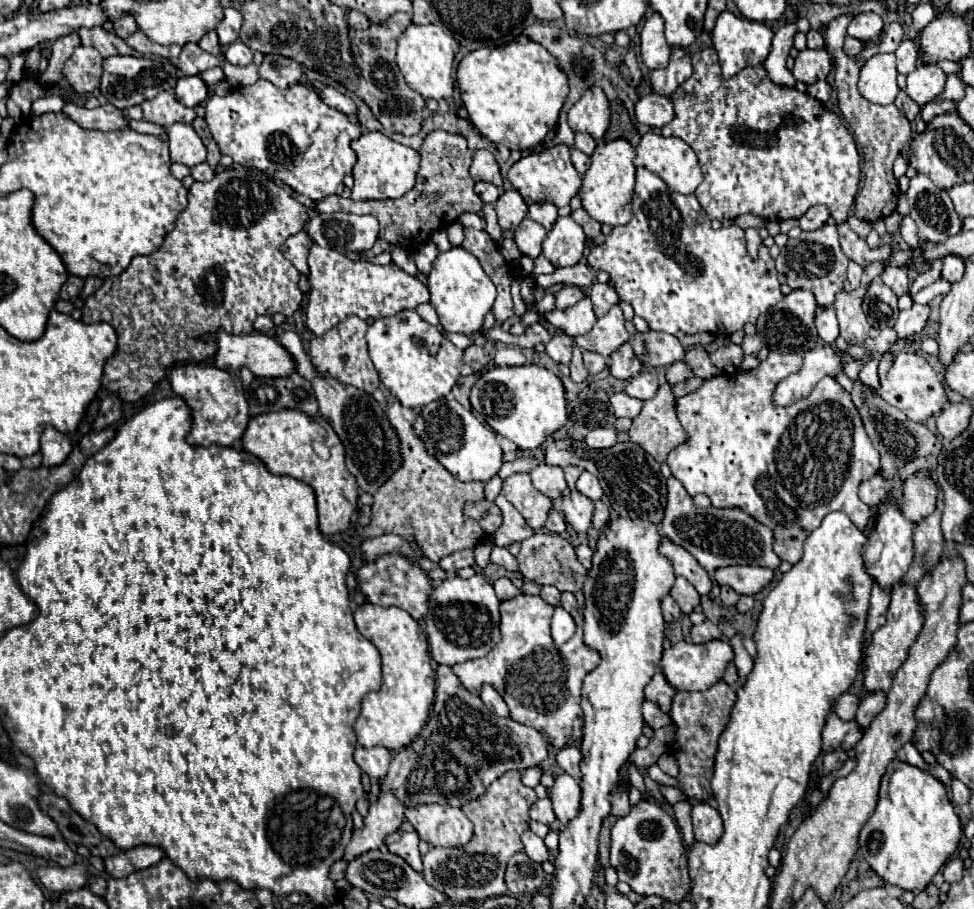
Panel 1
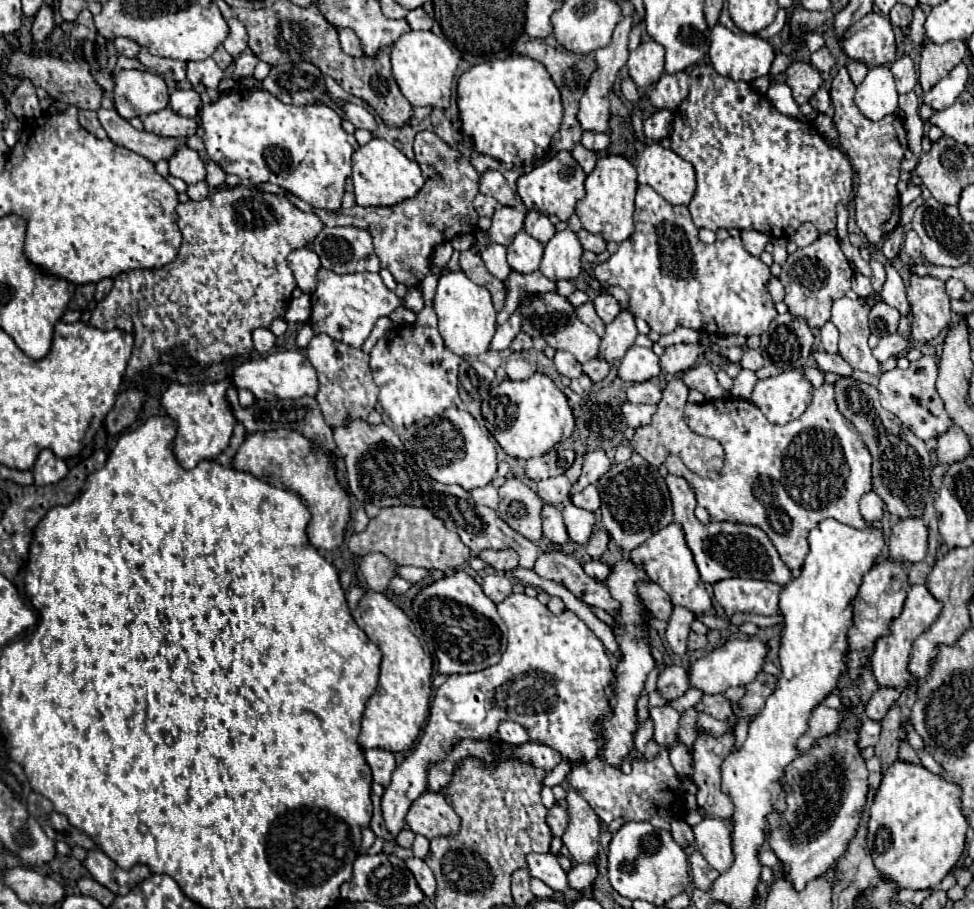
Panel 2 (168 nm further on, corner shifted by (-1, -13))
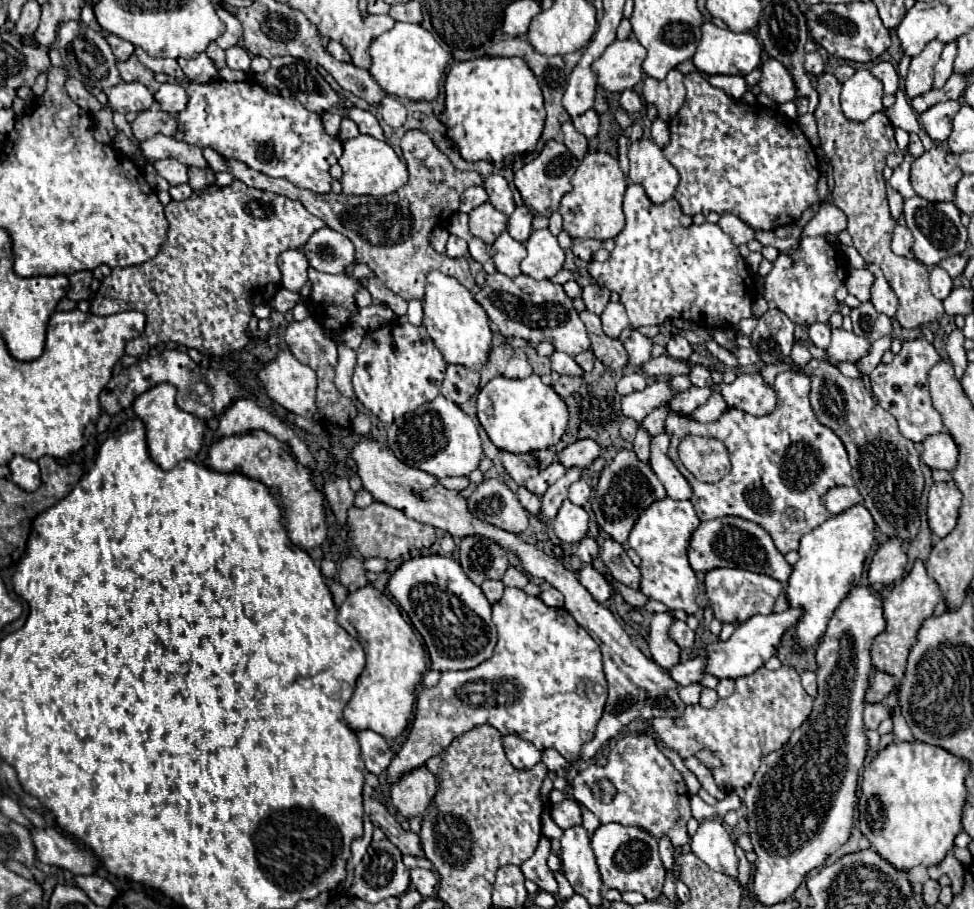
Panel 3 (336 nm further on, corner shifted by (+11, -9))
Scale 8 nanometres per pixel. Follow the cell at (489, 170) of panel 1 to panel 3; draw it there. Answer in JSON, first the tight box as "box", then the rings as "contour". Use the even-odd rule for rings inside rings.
{"box":[484,174,514,214],"contour":[[[488,174],[484,178],[484,190],[488,192],[488,198],[490,198],[490,204],[504,212],[504,214],[512,214],[514,212],[514,200],[512,200],[512,192],[510,192],[510,186],[508,182],[500,176],[500,174]]]}

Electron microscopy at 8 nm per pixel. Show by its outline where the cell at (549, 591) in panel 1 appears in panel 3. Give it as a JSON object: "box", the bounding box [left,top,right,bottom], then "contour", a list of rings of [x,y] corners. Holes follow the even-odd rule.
{"box":[540,588,564,606],"contour":[[[550,588],[550,590],[542,592],[540,598],[542,598],[542,602],[544,602],[546,606],[562,606],[562,604],[564,604],[564,598],[562,598],[562,594],[560,594],[556,588]]]}

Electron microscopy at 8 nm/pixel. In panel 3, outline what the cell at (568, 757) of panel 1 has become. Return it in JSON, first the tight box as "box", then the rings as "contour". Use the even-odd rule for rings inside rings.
{"box":[570,734,692,846],"contour":[[[648,734],[619,738],[605,766],[590,764],[572,778],[570,786],[574,800],[594,812],[602,824],[618,822],[624,826],[640,826],[656,838],[668,836],[674,846],[684,846],[690,840],[686,834],[686,822],[692,816],[688,788],[682,774],[656,748]]]}

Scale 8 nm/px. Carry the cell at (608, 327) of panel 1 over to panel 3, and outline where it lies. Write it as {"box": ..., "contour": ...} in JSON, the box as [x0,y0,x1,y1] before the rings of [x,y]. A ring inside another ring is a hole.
{"box":[600,302,630,338],"contour":[[[610,302],[606,306],[606,310],[600,314],[600,318],[602,318],[604,334],[610,336],[610,338],[618,338],[624,328],[630,328],[630,320],[628,320],[626,310],[620,302],[616,302],[616,304]]]}

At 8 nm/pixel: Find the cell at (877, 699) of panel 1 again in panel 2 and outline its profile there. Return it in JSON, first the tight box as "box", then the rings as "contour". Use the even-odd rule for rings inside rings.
{"box":[864,688,900,720],"contour":[[[878,688],[872,698],[868,700],[864,714],[872,720],[882,720],[886,716],[886,712],[892,708],[892,704],[896,702],[896,698],[900,696],[900,692],[896,688]]]}

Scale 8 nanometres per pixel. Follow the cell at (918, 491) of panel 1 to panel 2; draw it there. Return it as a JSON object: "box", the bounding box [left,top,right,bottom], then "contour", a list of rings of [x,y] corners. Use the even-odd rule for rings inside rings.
{"box":[888,518,928,564],"contour":[[[922,518],[900,520],[892,528],[888,558],[902,562],[902,564],[922,562],[928,550],[926,538],[928,538],[928,528],[924,526]]]}

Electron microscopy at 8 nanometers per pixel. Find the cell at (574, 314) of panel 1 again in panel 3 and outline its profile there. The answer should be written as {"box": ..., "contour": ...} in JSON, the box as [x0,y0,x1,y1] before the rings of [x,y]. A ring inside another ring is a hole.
{"box":[476,272,590,356],"contour":[[[496,272],[496,274],[490,274],[486,278],[484,288],[480,288],[476,292],[476,300],[486,310],[488,318],[498,324],[500,334],[506,338],[516,336],[516,338],[524,338],[532,344],[548,340],[550,344],[554,344],[556,350],[560,350],[568,356],[576,356],[590,348],[586,328],[584,328],[582,320],[578,318],[578,312],[574,310],[572,300],[564,294],[562,286],[552,284],[550,280],[538,282],[524,274],[520,274],[516,278],[508,278],[504,274]]]}

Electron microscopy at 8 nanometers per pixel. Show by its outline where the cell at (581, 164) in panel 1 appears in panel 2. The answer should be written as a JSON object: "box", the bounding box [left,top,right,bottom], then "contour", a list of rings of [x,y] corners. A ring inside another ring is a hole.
{"box":[572,142,598,174],"contour":[[[578,142],[578,146],[574,146],[572,154],[574,154],[574,158],[580,162],[580,166],[584,168],[586,174],[590,174],[590,172],[594,170],[594,164],[596,164],[596,160],[598,160],[598,158],[596,158],[596,152],[584,148],[584,146]]]}

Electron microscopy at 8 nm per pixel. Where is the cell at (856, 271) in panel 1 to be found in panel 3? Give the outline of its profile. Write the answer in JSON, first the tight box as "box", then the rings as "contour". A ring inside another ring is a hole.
{"box":[846,270,872,302],"contour":[[[852,270],[846,278],[848,294],[856,296],[860,302],[866,302],[870,298],[870,286],[872,286],[872,272],[870,270]]]}

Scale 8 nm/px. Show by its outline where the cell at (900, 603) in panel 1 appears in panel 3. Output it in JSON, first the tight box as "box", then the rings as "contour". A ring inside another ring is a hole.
{"box":[872,560,942,680],"contour":[[[916,560],[912,572],[902,582],[894,584],[892,592],[884,600],[886,630],[882,634],[878,634],[872,642],[872,666],[876,670],[882,670],[882,672],[902,680],[908,652],[916,644],[916,632],[922,626],[922,622],[932,616],[932,612],[940,600],[942,600],[942,594],[940,594],[938,584],[926,574],[924,562]]]}

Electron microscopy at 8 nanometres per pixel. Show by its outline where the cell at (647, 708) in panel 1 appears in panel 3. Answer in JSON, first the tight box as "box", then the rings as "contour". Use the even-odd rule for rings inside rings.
{"box":[652,666,812,790],"contour":[[[762,666],[754,674],[738,678],[736,690],[728,698],[720,698],[714,708],[706,710],[700,704],[686,706],[682,718],[654,718],[652,726],[662,742],[674,748],[682,758],[692,756],[700,748],[716,752],[722,760],[722,766],[714,770],[714,780],[720,790],[730,790],[734,786],[746,788],[760,766],[760,758],[780,750],[792,732],[806,722],[812,712],[812,702],[794,668],[780,666],[772,672]]]}

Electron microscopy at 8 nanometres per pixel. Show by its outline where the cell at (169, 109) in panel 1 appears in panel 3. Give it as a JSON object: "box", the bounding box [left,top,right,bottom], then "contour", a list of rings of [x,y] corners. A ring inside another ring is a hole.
{"box":[132,108,178,140],"contour":[[[150,108],[138,114],[138,118],[132,122],[132,132],[138,140],[148,140],[154,134],[166,134],[174,136],[178,130],[178,120],[172,114],[166,114],[164,110]]]}

